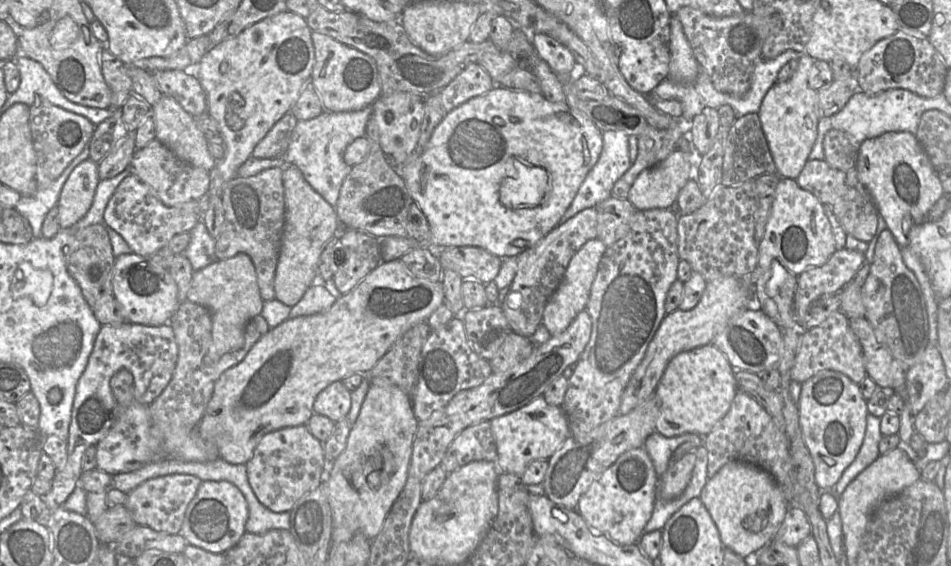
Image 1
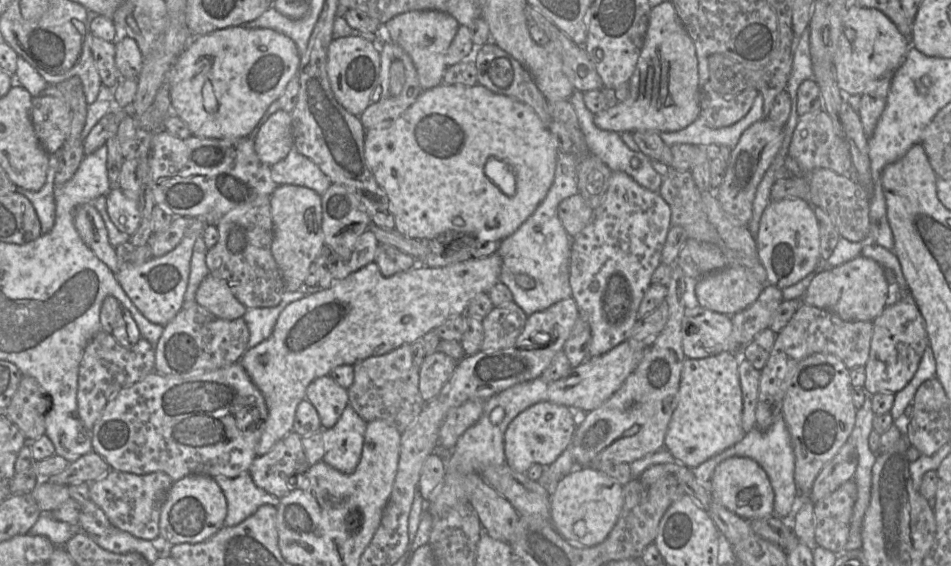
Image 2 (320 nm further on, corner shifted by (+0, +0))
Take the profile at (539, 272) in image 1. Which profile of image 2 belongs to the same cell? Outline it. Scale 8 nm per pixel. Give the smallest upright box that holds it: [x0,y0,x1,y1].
[481,301,527,351]

